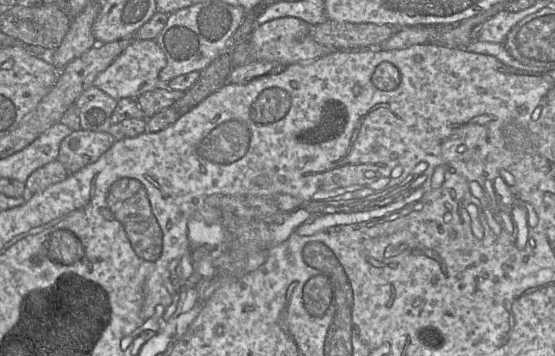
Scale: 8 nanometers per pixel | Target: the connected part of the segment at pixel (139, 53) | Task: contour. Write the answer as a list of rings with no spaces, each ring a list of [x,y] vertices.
[[[130,39],[122,53],[94,79],[93,85],[116,100],[137,99],[142,93],[160,84],[159,73],[166,65],[166,57],[153,39]]]

